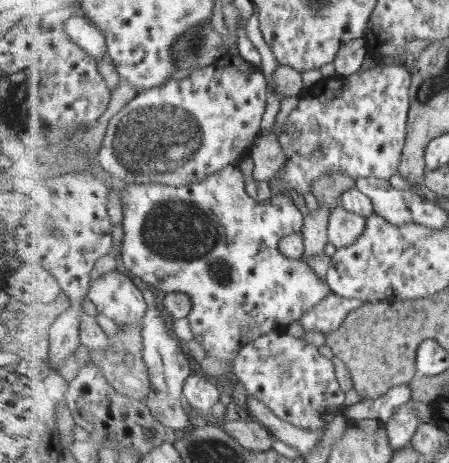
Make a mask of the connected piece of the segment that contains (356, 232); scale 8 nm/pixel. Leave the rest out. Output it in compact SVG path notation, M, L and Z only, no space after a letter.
M337 206L330 213L328 238L336 249L348 247L355 244L367 228L367 217L349 212L343 206Z

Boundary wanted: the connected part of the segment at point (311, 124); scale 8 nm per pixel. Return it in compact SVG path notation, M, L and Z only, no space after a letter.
M376 62L376 66L373 68L368 68L361 70L353 75L343 77L341 75L336 75L333 77L324 78L314 84L311 88L304 89L299 96L299 101L297 108L291 112L289 118L281 130L281 136L279 136L279 142L287 154L287 163L273 178L271 178L271 185L273 187L272 192L274 194L281 193L281 195L286 195L284 189L287 188L290 191L300 194L303 198L303 194L307 192L313 192L313 181L317 177L323 177L325 174L331 173L345 173L349 176L353 176L356 179L375 177L378 179L389 180L391 176L395 176L400 172L400 161L404 153L404 147L406 140L408 139L408 115L411 108L411 97L410 97L410 87L412 84L412 71L411 67L402 67L398 63L390 62Z

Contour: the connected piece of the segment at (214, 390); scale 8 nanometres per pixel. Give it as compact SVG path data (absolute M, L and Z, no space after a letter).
M192 374L185 383L184 397L203 415L211 415L213 406L219 402L222 390L213 379L201 374Z

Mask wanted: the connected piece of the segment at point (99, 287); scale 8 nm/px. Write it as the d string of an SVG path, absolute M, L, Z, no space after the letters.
M110 271L97 277L89 289L89 299L100 314L119 325L139 323L147 311L144 293L127 272Z

